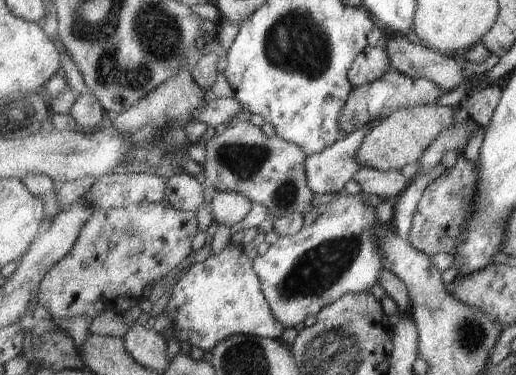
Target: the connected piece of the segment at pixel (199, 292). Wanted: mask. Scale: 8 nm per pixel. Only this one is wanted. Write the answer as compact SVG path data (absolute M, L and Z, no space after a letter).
M232 245L217 256L190 266L183 278L175 284L164 310L174 322L174 334L178 334L180 343L188 342L193 348L212 352L222 340L238 334L282 339L284 324L274 317L273 309L262 292L261 278L253 265L244 247Z

